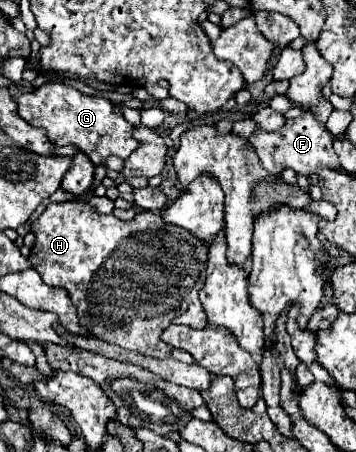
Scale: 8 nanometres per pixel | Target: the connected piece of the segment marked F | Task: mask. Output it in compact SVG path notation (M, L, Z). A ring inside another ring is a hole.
M304 111L296 119L288 119L286 125L280 127L278 131L266 133L266 129L256 129L248 137L248 141L256 149L260 161L262 161L262 167L270 175L278 175L288 167L294 169L298 175L304 175L304 177L320 171L324 167L340 169L340 159L338 159L338 155L334 153L334 147L332 147L334 135L326 129L326 125L318 125L318 119L310 111Z

